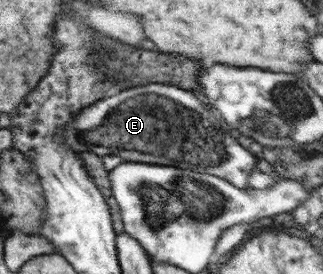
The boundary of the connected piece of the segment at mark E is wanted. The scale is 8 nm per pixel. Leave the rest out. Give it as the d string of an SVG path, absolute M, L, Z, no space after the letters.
M163 83L145 84L100 100L83 115L76 116L76 122L68 124L64 137L72 149L82 153L94 151L101 156L118 155L130 162L176 165L223 177L242 189L248 188L248 175L256 161L248 151L247 141L232 137L230 131L222 127L222 120L216 119L216 115L202 105L194 91Z

